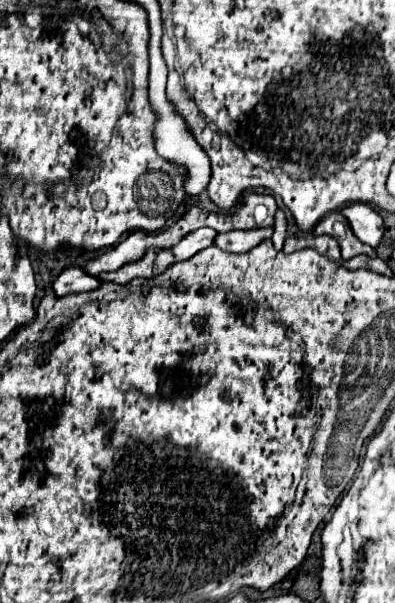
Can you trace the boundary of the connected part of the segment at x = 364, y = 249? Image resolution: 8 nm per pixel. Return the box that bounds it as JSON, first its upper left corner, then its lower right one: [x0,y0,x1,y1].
[338,229,378,261]

